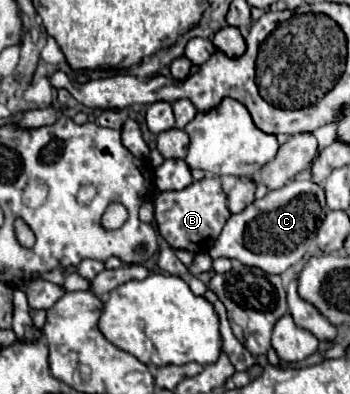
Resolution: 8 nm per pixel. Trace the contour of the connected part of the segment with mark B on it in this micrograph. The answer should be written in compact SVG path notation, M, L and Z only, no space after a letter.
M204 176L198 182L192 182L188 188L180 192L162 192L154 200L156 222L162 238L176 250L188 252L208 252L222 232L226 220L230 218L230 210L226 204L226 194L222 190L218 176Z

